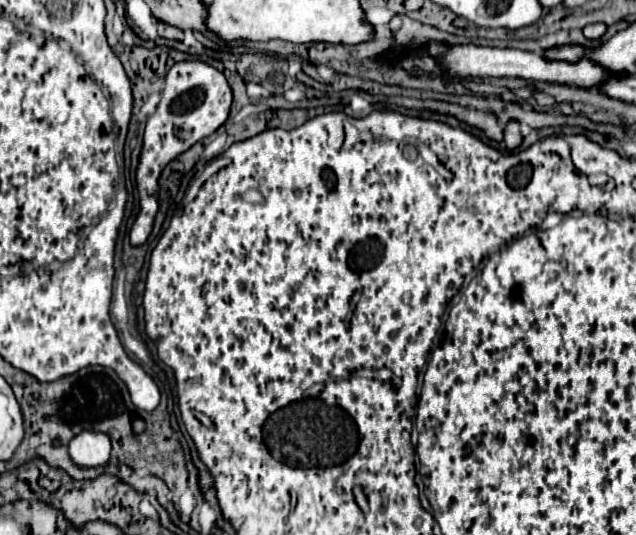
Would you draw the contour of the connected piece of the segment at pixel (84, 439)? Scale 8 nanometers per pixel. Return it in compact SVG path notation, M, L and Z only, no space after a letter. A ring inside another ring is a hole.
M82 430L70 440L68 450L70 450L70 458L74 460L74 464L82 468L94 468L94 466L104 466L108 462L112 444L110 444L108 434Z

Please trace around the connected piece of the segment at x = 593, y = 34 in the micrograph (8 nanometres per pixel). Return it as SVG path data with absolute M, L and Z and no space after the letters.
M588 24L586 28L584 28L584 36L588 38L588 40L600 40L602 36L606 34L606 26L604 24Z

